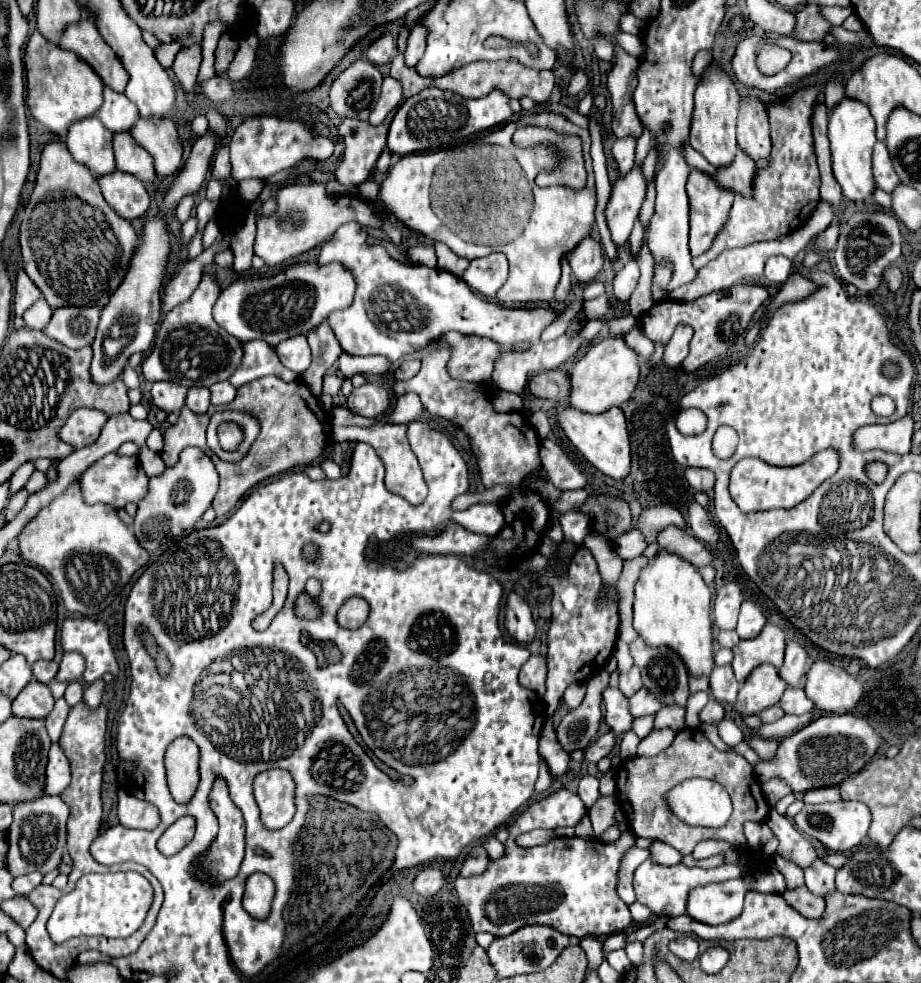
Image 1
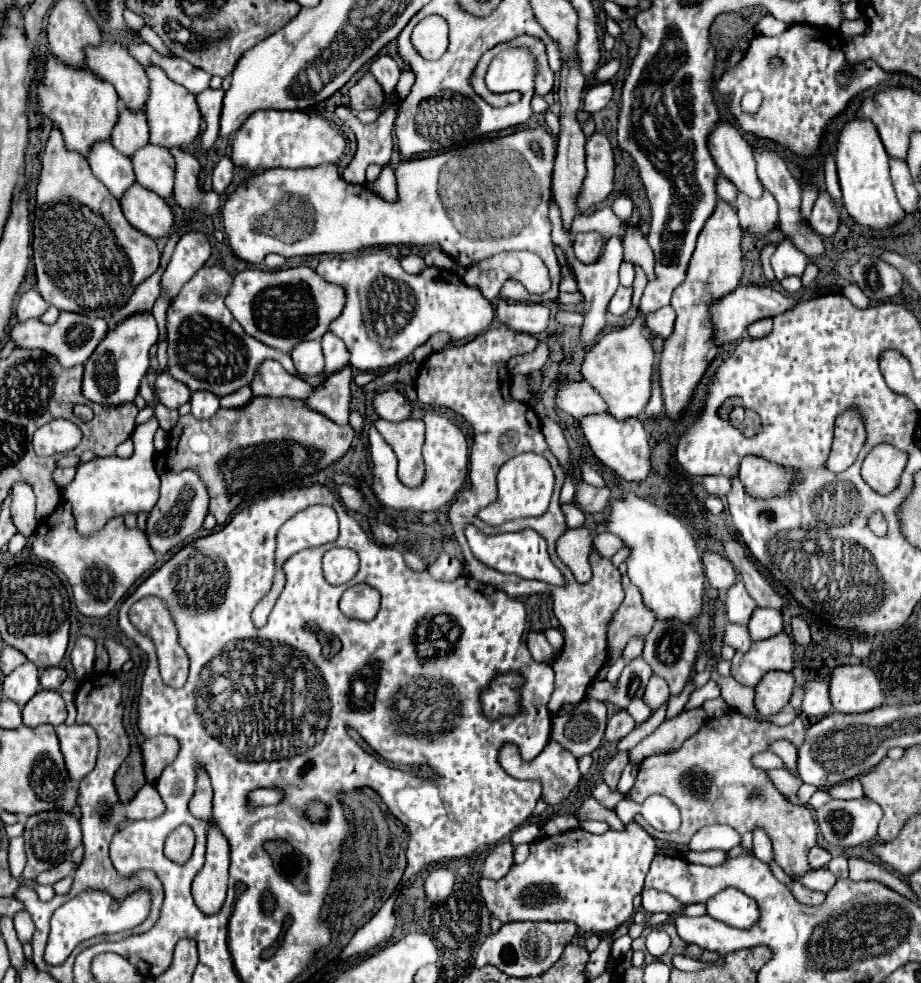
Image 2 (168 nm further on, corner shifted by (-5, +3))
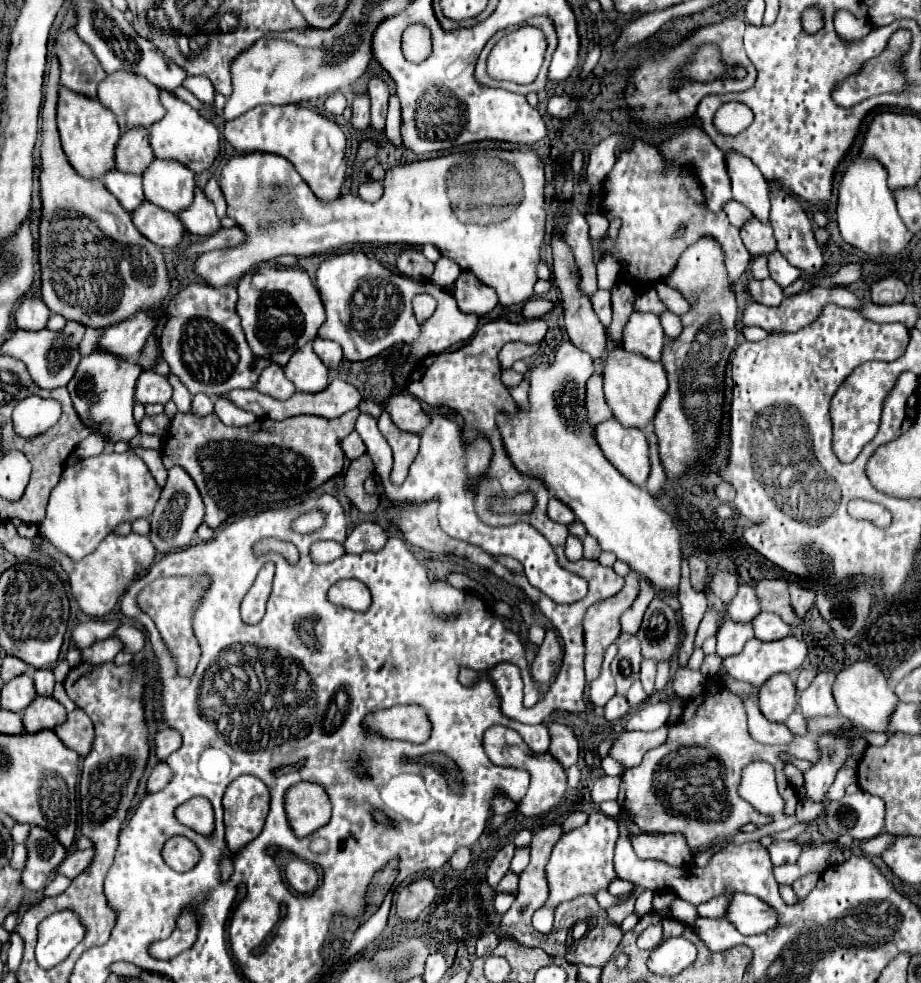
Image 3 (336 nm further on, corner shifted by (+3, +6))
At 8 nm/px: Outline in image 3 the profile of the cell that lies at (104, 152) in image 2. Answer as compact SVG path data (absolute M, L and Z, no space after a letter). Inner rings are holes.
M110 168L108 172L104 172L102 182L128 212L132 212L144 200L140 176L132 176L128 172L120 172L118 168Z

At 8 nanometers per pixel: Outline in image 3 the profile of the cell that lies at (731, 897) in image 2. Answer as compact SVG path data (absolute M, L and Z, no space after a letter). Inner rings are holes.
M736 892L728 904L728 916L726 916L740 934L752 936L762 934L776 926L776 912L762 900L750 894Z

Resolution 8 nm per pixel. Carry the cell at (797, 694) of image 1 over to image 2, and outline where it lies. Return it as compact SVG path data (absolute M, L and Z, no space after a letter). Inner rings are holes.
M808 681L806 685L806 695L802 703L802 711L812 717L824 717L832 713L832 701L828 695L828 683L826 681Z

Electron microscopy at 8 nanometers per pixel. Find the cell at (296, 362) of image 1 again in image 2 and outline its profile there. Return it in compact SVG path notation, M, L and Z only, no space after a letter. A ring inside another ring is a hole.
M308 341L300 343L296 351L292 351L292 361L296 367L298 377L312 377L312 375L324 375L324 357L320 341Z

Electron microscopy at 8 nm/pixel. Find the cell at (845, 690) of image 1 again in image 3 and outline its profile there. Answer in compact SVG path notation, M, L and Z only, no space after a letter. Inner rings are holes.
M856 662L836 674L834 700L842 716L846 716L858 728L870 728L874 732L886 732L888 718L898 704L898 696L888 686L886 676L870 662Z

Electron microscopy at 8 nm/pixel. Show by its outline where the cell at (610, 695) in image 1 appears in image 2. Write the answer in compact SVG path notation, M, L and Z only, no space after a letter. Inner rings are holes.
M634 699L626 709L630 711L630 715L634 717L634 721L636 721L638 725L644 723L644 721L650 717L650 713L652 713L652 709L648 709L648 705L646 705L642 699Z

